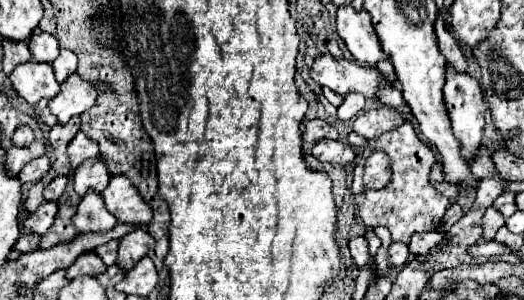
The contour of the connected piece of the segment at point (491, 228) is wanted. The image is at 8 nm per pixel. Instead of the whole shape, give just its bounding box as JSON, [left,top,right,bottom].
[482,206,504,240]

